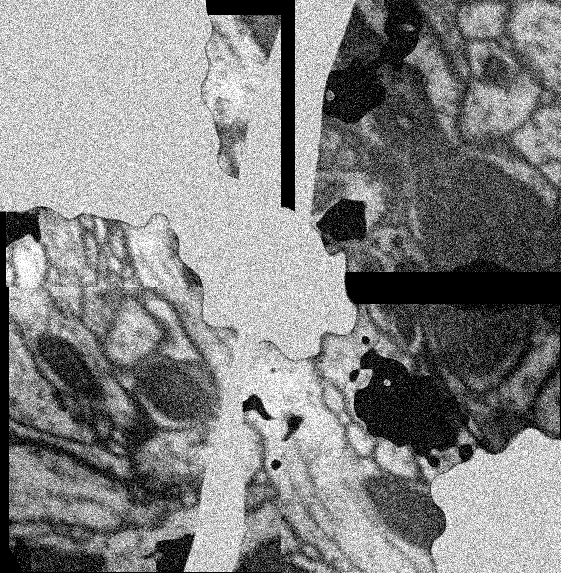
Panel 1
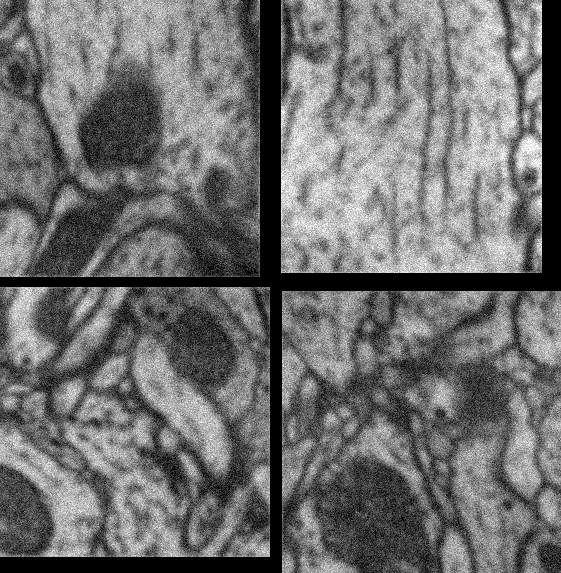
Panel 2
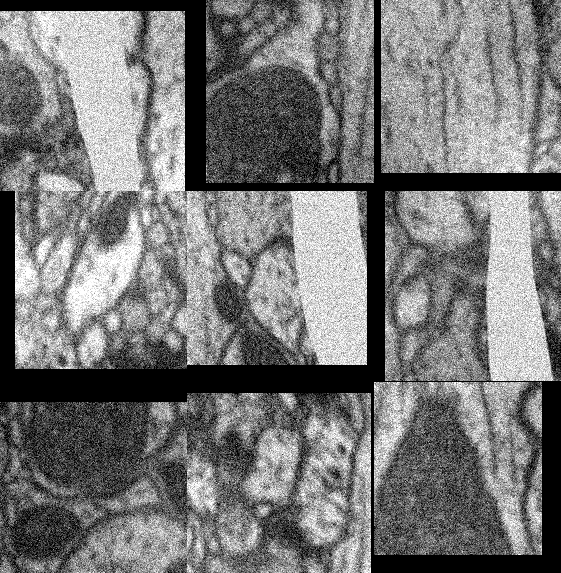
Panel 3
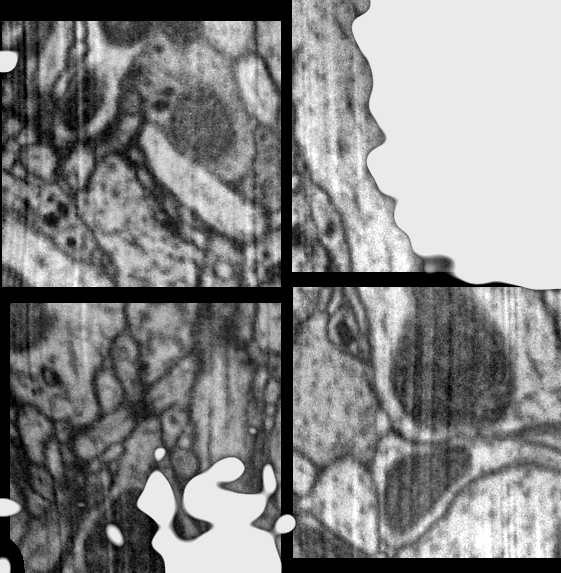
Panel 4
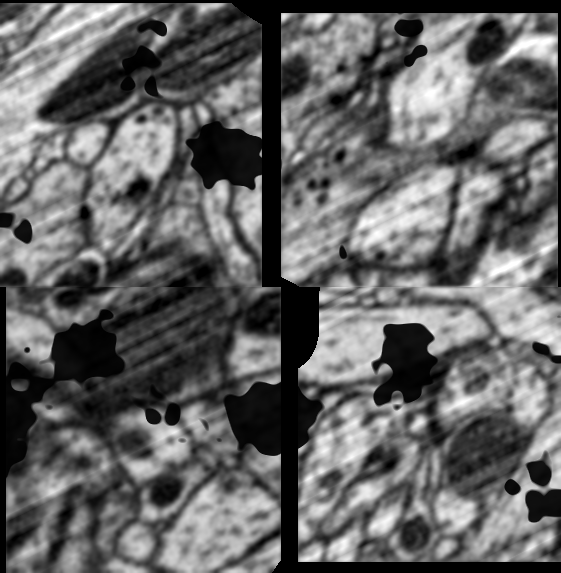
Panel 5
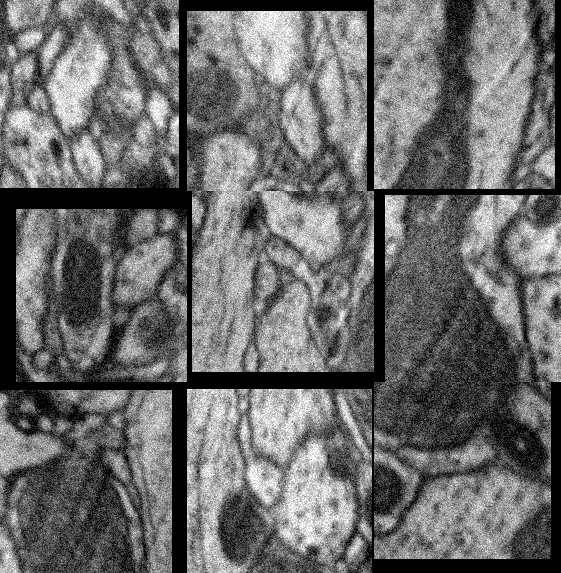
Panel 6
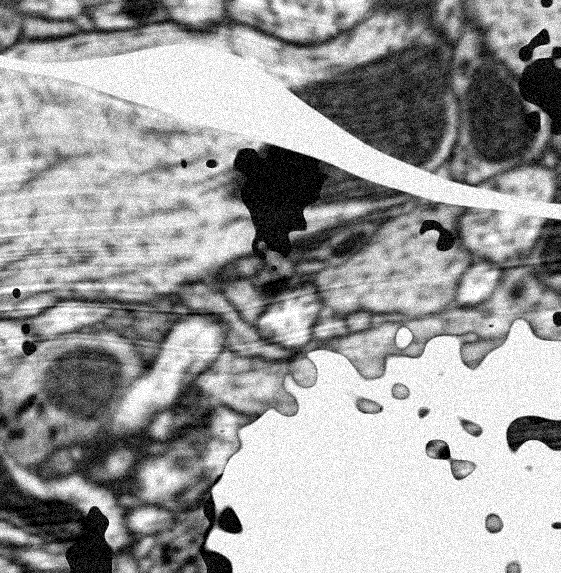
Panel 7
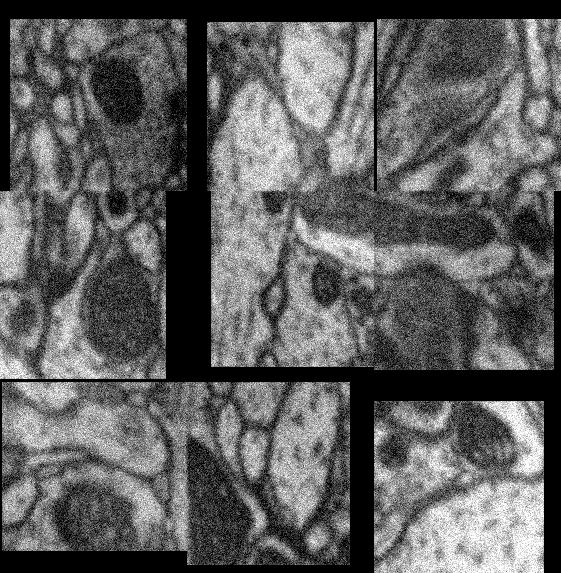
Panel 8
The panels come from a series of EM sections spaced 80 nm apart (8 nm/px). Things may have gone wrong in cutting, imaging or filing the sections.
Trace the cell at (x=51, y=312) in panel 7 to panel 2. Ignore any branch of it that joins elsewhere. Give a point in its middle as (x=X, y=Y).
(x=236, y=293)

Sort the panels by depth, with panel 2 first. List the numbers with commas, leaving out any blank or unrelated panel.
2, 4, 7, 3, 6, 1, 5, 8

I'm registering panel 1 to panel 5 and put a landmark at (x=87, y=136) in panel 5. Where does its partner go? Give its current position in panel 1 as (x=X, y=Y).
(x=398, y=461)

